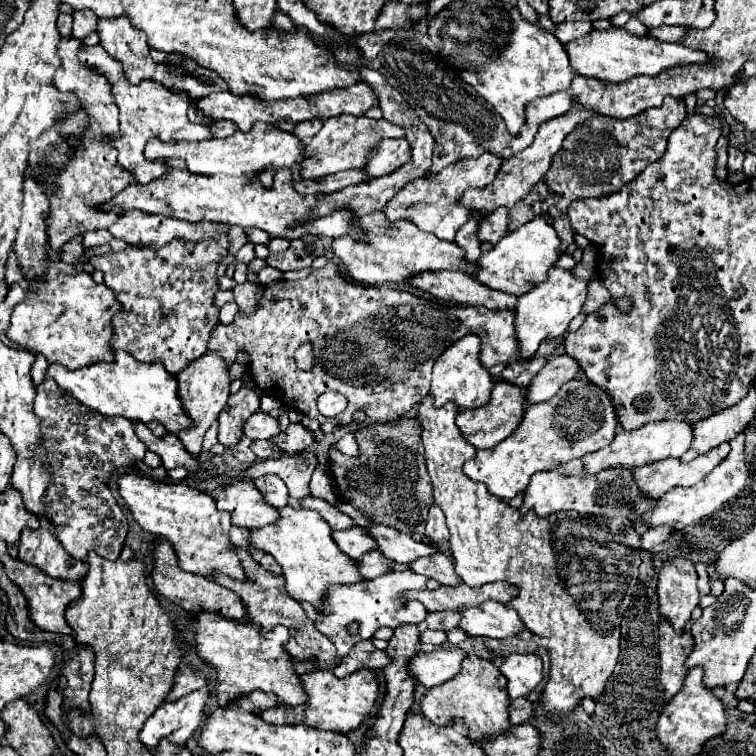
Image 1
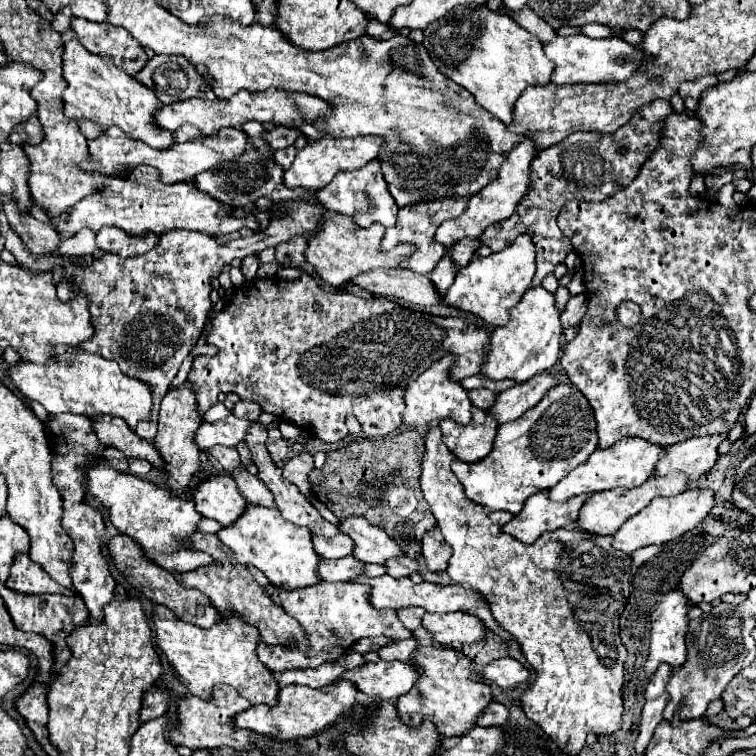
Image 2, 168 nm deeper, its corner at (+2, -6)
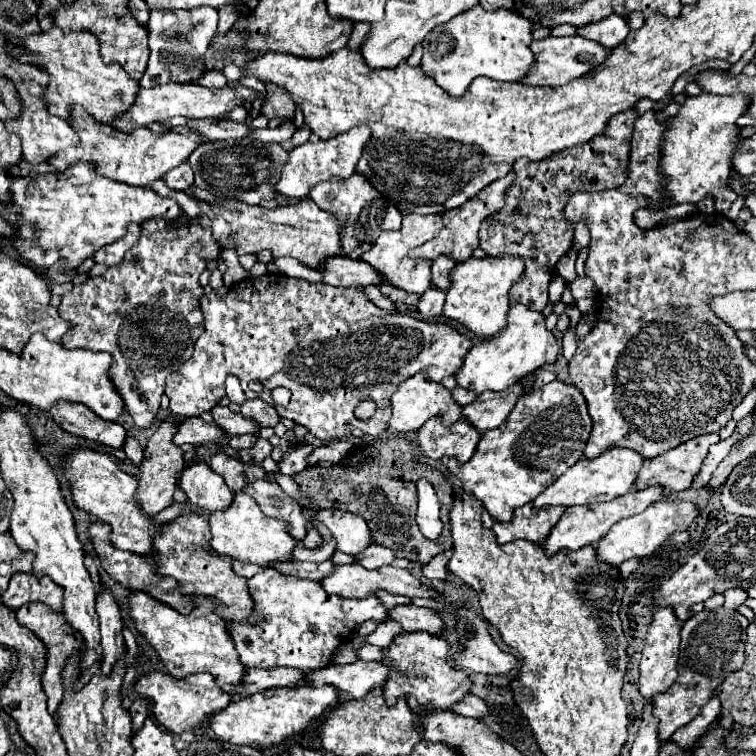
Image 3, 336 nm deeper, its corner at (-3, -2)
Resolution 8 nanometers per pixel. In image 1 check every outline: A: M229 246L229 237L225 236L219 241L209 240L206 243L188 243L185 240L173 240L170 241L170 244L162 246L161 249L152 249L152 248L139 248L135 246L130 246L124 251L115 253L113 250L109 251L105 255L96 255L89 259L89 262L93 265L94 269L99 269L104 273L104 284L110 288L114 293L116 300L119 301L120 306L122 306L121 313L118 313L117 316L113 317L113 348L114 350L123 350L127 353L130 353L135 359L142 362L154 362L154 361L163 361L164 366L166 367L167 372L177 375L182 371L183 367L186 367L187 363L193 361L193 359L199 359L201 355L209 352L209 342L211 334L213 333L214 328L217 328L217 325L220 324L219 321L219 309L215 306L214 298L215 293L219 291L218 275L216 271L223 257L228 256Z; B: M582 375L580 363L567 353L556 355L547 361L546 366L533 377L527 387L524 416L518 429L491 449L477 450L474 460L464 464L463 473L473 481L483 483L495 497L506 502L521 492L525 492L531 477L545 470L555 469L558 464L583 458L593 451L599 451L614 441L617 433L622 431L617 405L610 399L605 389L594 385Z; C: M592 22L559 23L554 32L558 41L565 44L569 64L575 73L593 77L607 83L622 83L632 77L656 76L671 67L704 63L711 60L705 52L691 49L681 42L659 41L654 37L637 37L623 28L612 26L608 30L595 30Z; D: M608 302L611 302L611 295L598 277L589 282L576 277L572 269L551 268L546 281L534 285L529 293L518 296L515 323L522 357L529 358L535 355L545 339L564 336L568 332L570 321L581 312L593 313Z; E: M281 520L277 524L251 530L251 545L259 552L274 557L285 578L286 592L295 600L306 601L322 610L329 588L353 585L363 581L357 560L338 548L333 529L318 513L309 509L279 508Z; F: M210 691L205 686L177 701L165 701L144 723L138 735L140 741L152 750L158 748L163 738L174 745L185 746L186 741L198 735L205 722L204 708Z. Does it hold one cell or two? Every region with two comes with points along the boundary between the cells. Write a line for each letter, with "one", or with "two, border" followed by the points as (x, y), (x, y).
A: one
B: two, border (580, 376), (567, 381), (550, 398), (527, 404)
C: two, border (595, 31), (570, 40), (565, 44)
D: two, border (589, 282), (587, 284), (587, 296), (581, 306), (582, 311)
E: one
F: one

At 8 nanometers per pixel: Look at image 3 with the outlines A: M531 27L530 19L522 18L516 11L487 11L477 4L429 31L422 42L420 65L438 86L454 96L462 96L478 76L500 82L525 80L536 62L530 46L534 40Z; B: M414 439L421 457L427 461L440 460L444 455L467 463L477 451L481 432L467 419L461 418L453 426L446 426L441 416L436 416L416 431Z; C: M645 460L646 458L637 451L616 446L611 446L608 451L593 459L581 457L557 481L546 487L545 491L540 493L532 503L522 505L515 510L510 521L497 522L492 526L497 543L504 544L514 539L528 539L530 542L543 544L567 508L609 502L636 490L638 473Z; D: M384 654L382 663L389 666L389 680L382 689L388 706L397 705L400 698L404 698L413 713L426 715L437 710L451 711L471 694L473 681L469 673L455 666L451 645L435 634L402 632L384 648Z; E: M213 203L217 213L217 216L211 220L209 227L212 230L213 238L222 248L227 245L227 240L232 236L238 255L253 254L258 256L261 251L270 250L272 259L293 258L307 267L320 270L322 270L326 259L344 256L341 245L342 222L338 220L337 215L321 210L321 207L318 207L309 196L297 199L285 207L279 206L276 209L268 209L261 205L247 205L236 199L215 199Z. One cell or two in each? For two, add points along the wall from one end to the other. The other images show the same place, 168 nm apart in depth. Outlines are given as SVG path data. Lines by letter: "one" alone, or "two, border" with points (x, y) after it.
A: one
B: one
C: two, border (532, 503), (535, 510), (549, 505), (564, 505), (568, 507)
D: one
E: one

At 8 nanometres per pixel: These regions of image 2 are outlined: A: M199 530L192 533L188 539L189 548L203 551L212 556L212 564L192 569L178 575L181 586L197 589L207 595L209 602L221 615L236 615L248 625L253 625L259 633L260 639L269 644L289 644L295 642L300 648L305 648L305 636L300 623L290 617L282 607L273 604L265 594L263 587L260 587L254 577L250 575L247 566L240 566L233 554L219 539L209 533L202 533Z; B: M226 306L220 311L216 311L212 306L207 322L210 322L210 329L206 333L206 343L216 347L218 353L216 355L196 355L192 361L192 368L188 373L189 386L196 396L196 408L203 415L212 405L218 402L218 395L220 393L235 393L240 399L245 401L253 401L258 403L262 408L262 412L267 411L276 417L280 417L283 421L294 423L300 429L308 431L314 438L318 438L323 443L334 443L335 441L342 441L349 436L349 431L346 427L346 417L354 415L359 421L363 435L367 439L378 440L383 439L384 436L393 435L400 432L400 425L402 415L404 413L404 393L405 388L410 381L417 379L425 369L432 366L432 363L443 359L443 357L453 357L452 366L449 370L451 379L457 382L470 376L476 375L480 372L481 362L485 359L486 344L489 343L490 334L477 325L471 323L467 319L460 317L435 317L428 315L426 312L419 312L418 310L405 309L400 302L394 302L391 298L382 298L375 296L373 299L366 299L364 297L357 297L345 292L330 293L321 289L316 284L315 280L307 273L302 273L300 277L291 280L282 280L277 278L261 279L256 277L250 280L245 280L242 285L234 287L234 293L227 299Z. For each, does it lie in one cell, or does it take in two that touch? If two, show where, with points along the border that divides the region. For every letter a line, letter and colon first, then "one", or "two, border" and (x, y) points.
A: one
B: one

